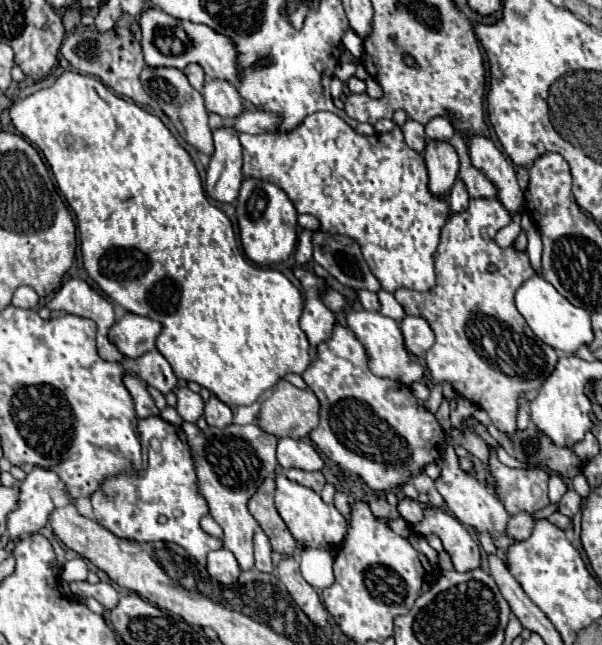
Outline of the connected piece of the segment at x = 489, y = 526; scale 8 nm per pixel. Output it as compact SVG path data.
M447 446L445 450L445 466L441 472L441 478L435 482L437 490L441 492L441 496L447 502L447 508L455 514L455 518L459 522L463 522L465 526L475 528L477 532L487 532L493 540L493 544L497 548L511 548L517 540L513 536L507 534L507 522L509 522L509 512L505 510L505 506L499 502L499 498L487 490L487 486L483 486L475 476L467 476L459 466L457 466L457 454L453 446Z

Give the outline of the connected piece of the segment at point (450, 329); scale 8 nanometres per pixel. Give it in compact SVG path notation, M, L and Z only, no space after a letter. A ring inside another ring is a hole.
M491 198L491 200L469 200L469 208L467 208L465 212L453 214L453 216L447 220L447 224L443 226L441 242L439 242L439 248L437 248L437 252L435 252L437 286L431 288L431 290L427 290L427 292L415 292L415 290L407 290L407 288L399 288L399 290L393 292L395 298L397 298L397 302L405 308L405 312L407 312L409 316L421 316L421 318L425 318L427 324L431 326L431 330L435 332L435 344L433 344L433 348L425 354L425 364L427 364L429 382L431 382L431 384L449 382L449 384L453 386L453 390L455 390L459 396L463 396L463 398L471 400L475 406L483 408L483 410L489 414L493 426L495 426L499 432L507 432L507 434L515 432L515 418L517 418L517 408L519 408L519 406L517 406L517 398L519 398L519 394L525 392L525 390L539 390L541 384L551 376L551 372L555 370L555 364L557 364L557 354L555 354L555 350L553 350L551 346L543 344L543 342L531 332L531 328L527 328L527 322L523 320L523 316L519 316L519 312L517 312L517 308L515 308L513 296L515 296L517 288L519 288L525 280L531 278L531 264L529 264L529 258L527 258L525 252L517 252L513 246L511 246L511 248L499 248L499 246L495 244L493 238L495 238L497 230L501 230L501 228L507 226L509 222L511 222L511 214L503 208L503 204L499 204L497 198ZM489 264L495 264L495 266L497 266L497 272L489 272L489 270L487 270Z

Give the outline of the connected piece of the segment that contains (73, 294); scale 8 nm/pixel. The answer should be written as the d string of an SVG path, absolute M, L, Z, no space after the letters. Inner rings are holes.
M71 278L51 300L51 310L61 310L81 318L89 318L97 324L97 352L103 360L121 362L123 354L109 342L109 328L115 324L113 304L99 296L85 280Z

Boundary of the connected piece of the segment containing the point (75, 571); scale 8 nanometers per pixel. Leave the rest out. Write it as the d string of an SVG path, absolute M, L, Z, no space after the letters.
M73 558L69 562L65 562L63 570L61 570L61 578L65 582L73 582L73 580L87 580L87 574L89 574L89 568L85 564L83 558Z

